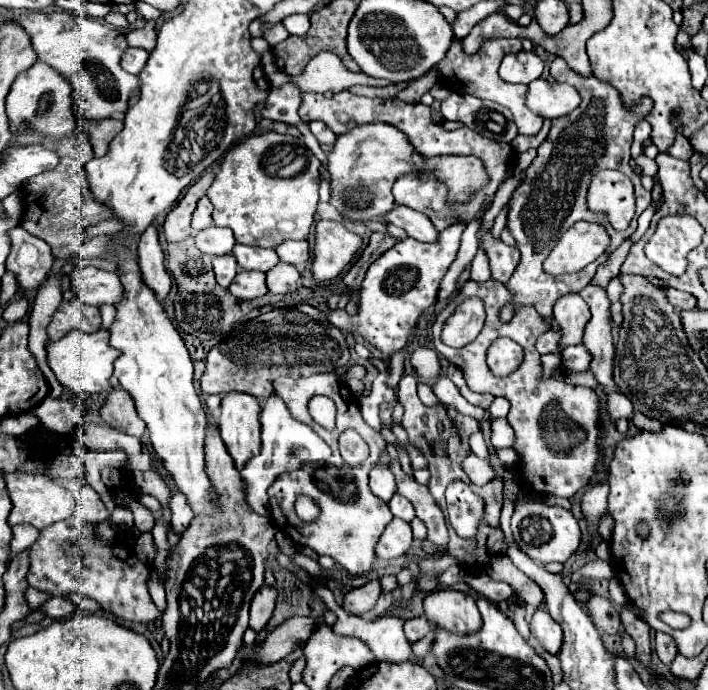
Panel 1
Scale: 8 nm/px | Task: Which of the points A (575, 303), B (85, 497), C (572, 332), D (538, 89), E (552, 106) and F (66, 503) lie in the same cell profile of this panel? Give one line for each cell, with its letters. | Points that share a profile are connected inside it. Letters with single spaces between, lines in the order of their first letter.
A C
B
D E
F

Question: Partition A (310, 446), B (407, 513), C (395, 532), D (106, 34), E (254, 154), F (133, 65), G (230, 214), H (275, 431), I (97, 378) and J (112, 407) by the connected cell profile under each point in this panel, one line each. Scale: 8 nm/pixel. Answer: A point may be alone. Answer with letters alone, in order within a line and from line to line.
A H
B
C
D
E G
F
I
J

